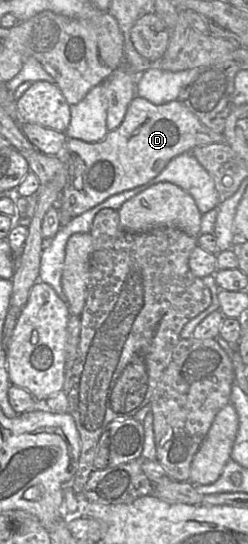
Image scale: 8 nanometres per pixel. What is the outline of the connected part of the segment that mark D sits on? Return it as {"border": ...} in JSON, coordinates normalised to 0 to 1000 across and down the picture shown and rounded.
{"border":[[[544,176],[512,199],[492,226],[464,239],[435,241],[407,259],[351,263],[306,254],[270,256],[250,287],[274,311],[274,336],[222,377],[242,384],[242,414],[262,414],[290,401],[371,384],[456,358],[597,336],[702,289],[770,279],[794,268],[903,261],[899,244],[871,244],[831,233],[722,184],[625,193],[565,176]]]}

